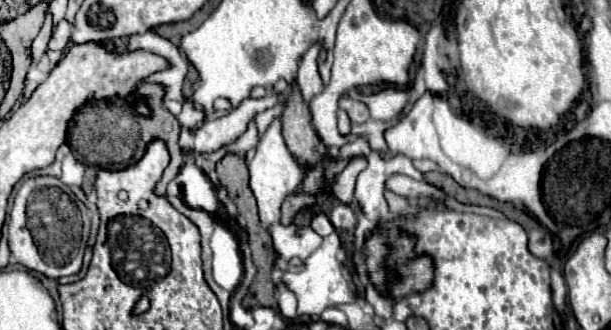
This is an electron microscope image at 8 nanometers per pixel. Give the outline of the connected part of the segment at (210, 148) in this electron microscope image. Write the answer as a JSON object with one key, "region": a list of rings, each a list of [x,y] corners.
{"region":[[[269,92],[265,98],[247,98],[237,108],[233,108],[229,114],[205,122],[195,132],[195,150],[201,154],[211,154],[219,148],[225,148],[233,144],[249,126],[249,122],[257,116],[257,112],[263,112],[267,108],[273,108],[277,104],[277,96]]]}

